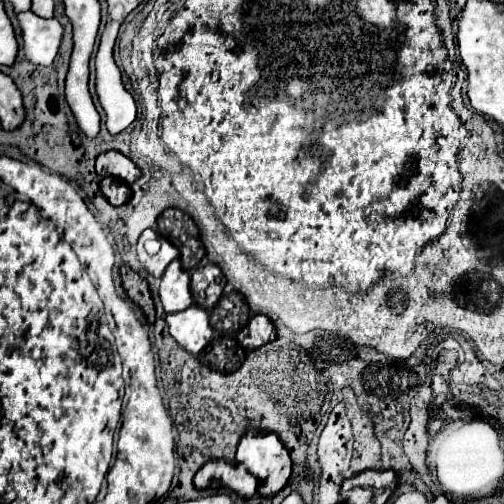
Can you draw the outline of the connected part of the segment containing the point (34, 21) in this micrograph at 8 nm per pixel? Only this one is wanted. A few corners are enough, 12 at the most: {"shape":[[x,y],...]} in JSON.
{"shape":[[17,15],[25,57],[51,65],[63,37],[57,19]]}

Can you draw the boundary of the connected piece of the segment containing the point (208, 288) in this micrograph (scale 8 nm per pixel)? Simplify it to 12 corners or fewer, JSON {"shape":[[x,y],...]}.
{"shape":[[213,263],[191,277],[193,299],[211,309],[223,295],[225,275]]}

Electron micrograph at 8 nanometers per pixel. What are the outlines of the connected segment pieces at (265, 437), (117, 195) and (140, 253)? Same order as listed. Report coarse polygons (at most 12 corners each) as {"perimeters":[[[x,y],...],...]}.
{"perimeters":[[[245,431],[237,457],[257,479],[255,493],[275,495],[291,475],[289,451],[275,433]],[[105,177],[101,189],[111,205],[125,205],[131,189],[121,179]],[[148,228],[136,252],[153,277],[161,277],[179,255],[167,239]]]}

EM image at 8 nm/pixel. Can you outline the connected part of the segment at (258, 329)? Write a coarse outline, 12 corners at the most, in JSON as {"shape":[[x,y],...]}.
{"shape":[[265,315],[251,317],[237,339],[257,349],[277,337],[275,325]]}

